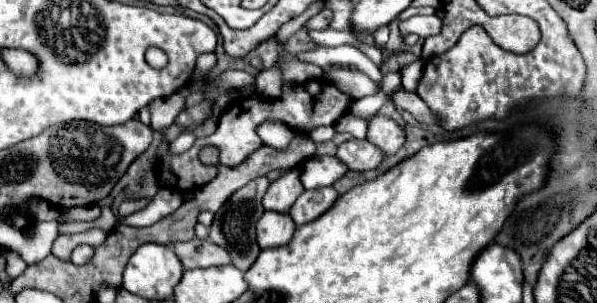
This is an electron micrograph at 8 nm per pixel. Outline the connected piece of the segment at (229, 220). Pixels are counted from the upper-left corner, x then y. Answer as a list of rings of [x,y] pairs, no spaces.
[[[262,176],[262,178],[256,178],[250,184],[246,184],[242,190],[234,192],[230,196],[230,200],[226,202],[226,206],[222,206],[222,210],[216,212],[216,218],[214,218],[212,226],[210,226],[210,238],[208,240],[218,244],[218,246],[222,246],[224,250],[228,250],[228,254],[232,258],[232,264],[238,266],[242,272],[246,272],[254,264],[258,254],[260,254],[260,248],[256,244],[256,230],[254,230],[254,226],[260,220],[260,216],[264,214],[262,196],[266,194],[268,184],[270,184],[268,178]]]

